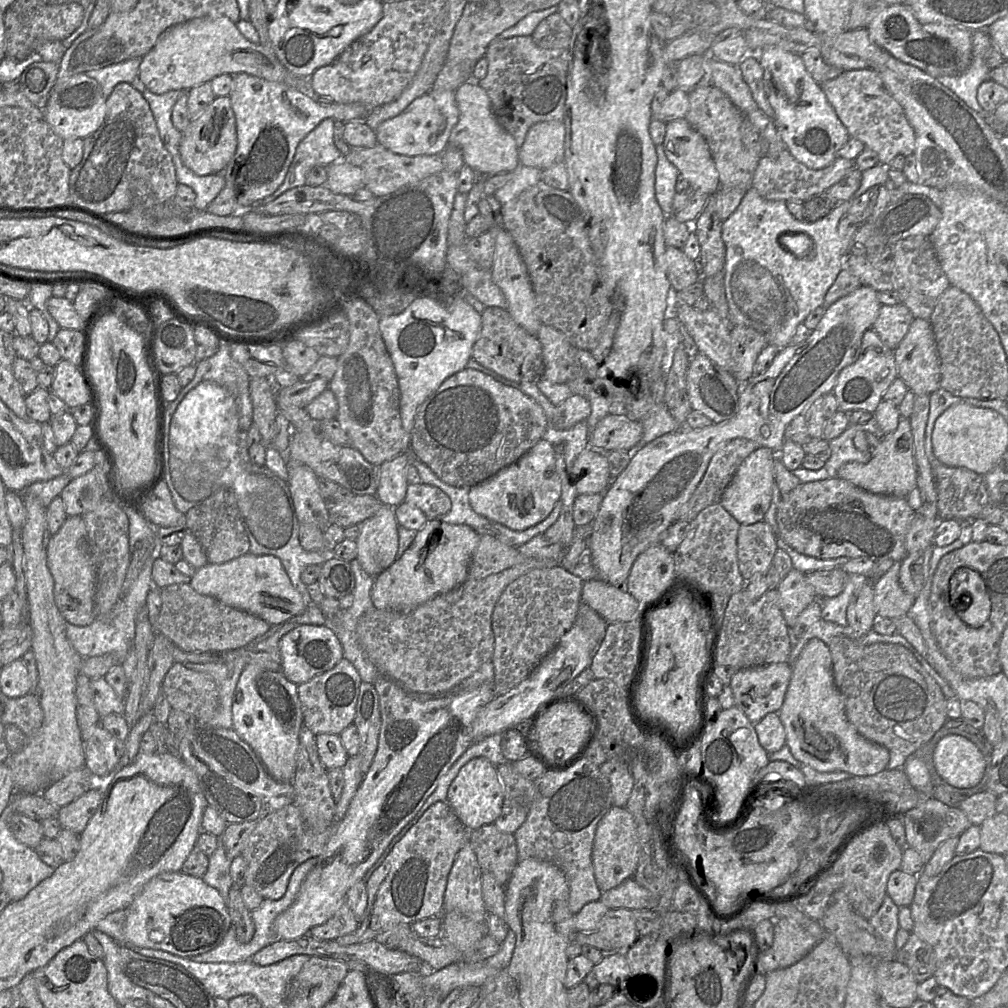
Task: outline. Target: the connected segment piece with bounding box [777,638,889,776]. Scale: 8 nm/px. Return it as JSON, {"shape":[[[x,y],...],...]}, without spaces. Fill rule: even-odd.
{"shape":[[[817,638],[809,640],[791,665],[791,677],[783,704],[777,712],[786,733],[786,745],[793,757],[818,772],[846,772],[853,776],[871,776],[887,768],[889,750],[861,736],[845,714],[844,697],[834,682],[832,658],[828,646]]]}

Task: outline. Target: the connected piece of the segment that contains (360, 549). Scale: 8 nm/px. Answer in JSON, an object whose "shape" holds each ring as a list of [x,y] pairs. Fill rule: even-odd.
{"shape":[[[384,506],[359,525],[360,534],[355,540],[357,556],[362,569],[375,578],[396,560],[398,551],[398,522],[394,508]]]}

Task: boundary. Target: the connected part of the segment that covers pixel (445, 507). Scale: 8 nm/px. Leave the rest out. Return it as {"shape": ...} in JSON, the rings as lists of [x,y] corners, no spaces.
{"shape":[[[409,484],[404,502],[422,510],[429,520],[447,514],[452,507],[447,494],[440,488],[427,484]]]}

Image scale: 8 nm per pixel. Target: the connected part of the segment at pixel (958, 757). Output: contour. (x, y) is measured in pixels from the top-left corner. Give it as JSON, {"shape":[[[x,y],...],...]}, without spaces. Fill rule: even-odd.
{"shape":[[[947,735],[936,745],[933,762],[939,776],[955,788],[971,788],[980,783],[987,762],[974,743],[960,735]]]}

